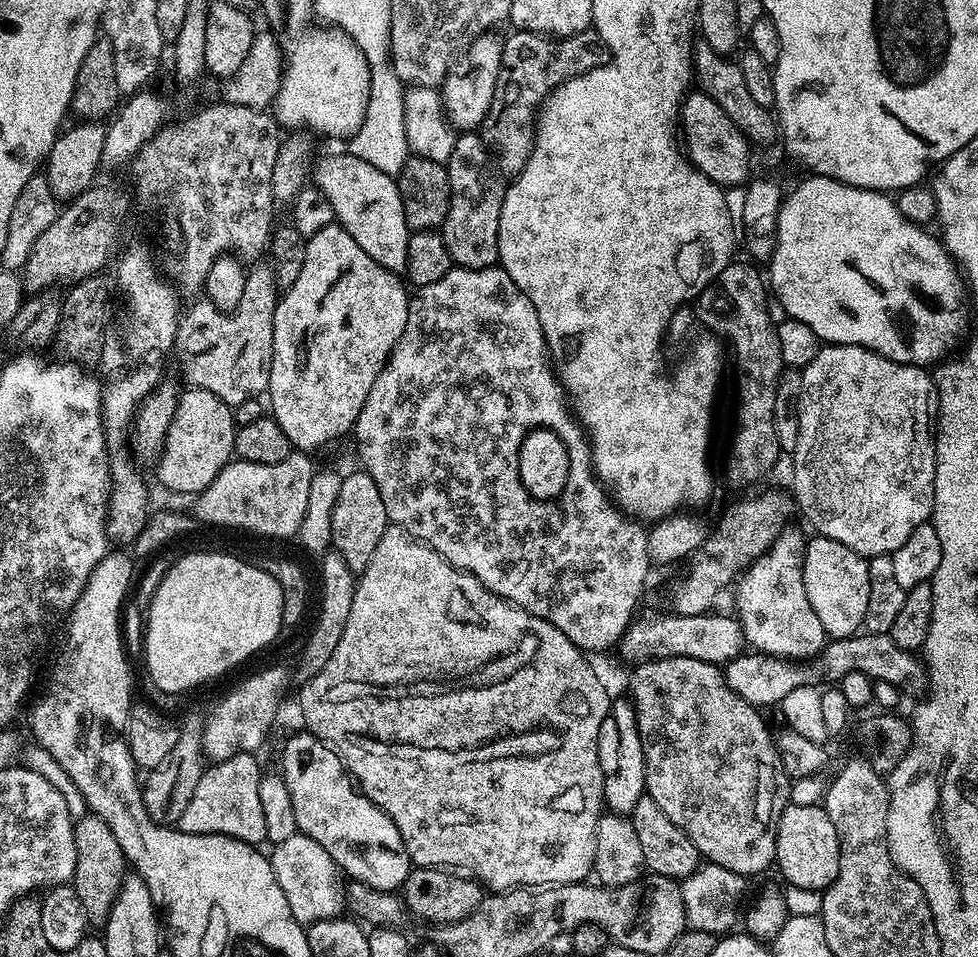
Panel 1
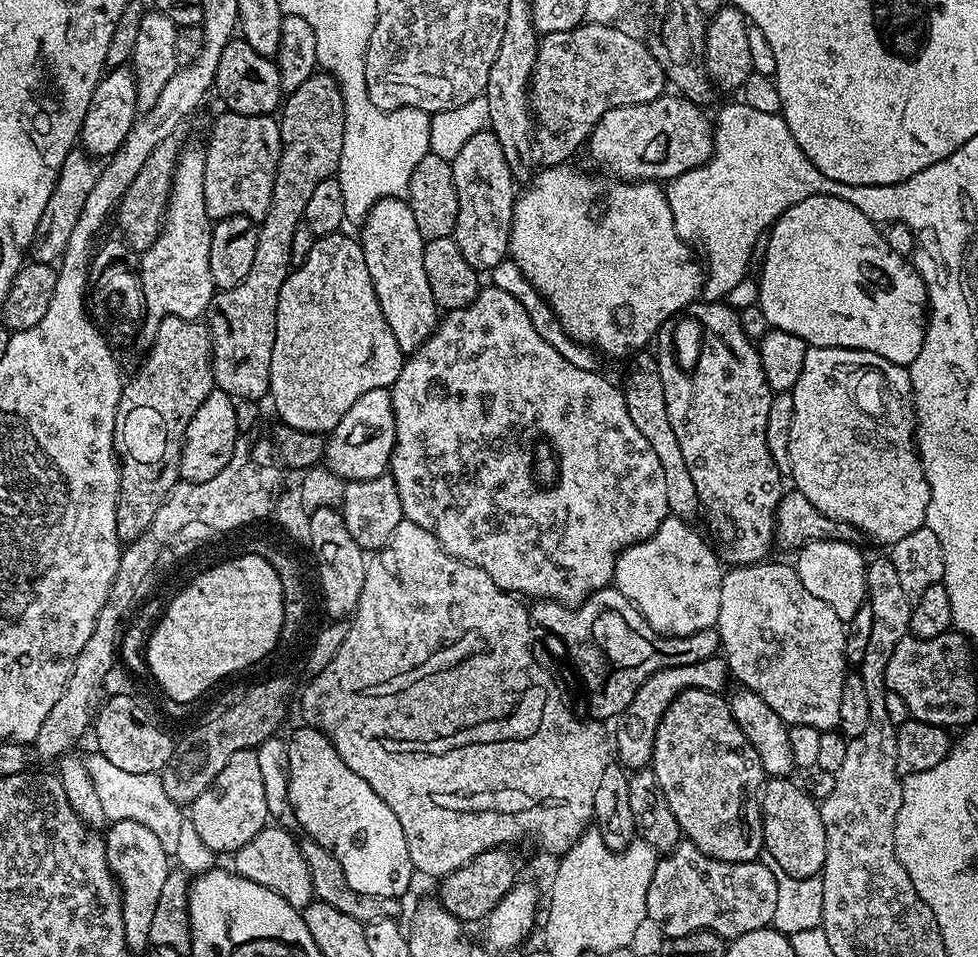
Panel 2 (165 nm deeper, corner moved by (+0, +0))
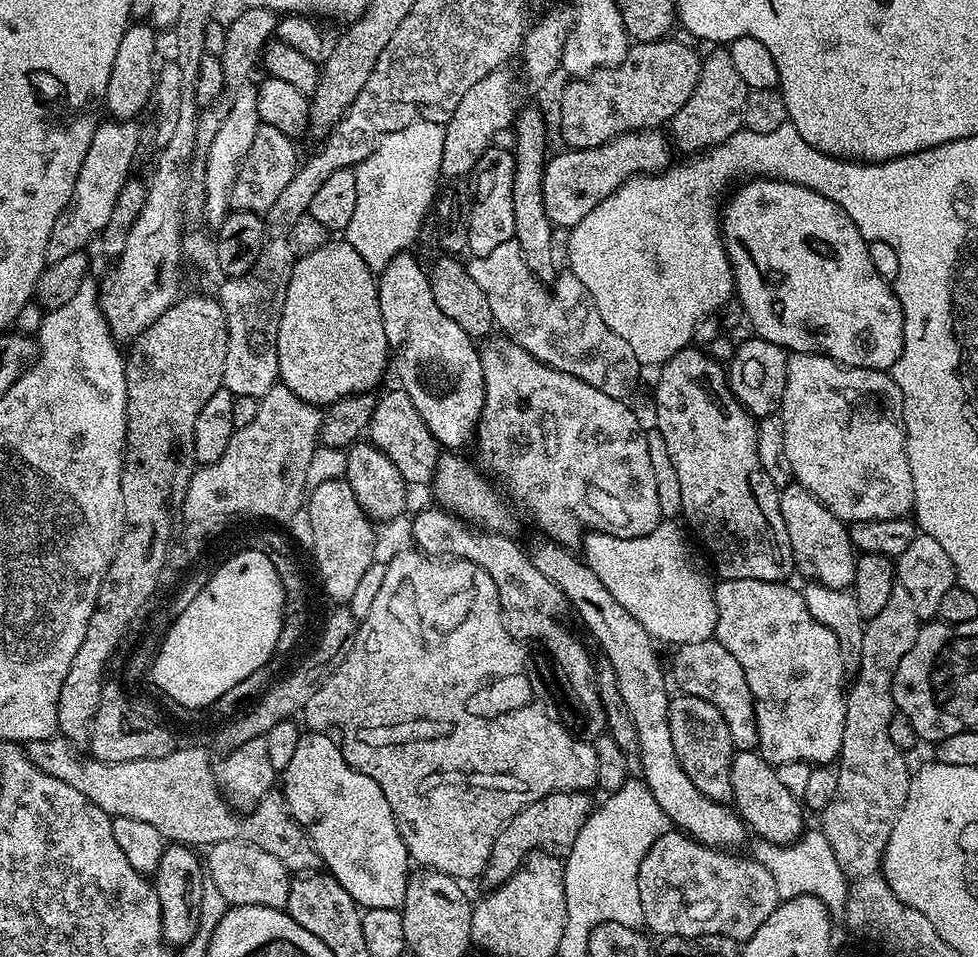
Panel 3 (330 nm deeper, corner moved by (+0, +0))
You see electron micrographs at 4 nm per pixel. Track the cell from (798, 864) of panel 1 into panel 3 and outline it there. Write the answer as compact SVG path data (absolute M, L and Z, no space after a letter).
M740 750L733 755L730 770L730 786L732 787L731 803L735 811L739 812L741 820L749 829L756 831L759 839L770 844L790 844L797 836L805 831L805 809L801 801L782 782L778 782L775 767L767 764L759 751Z

